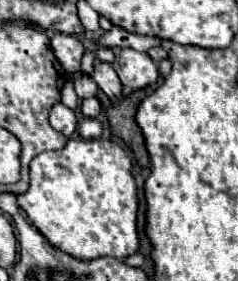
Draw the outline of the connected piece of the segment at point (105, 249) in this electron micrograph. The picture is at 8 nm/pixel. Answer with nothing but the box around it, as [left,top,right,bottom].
[17,139,139,259]

